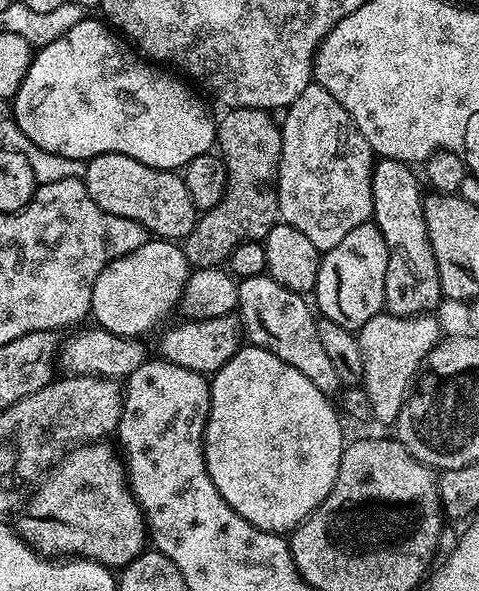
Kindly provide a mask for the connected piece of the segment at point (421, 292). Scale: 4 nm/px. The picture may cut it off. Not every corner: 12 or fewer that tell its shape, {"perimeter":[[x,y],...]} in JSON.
{"perimeter":[[389,157],[372,166],[371,220],[386,239],[384,309],[442,301],[422,181]]}

